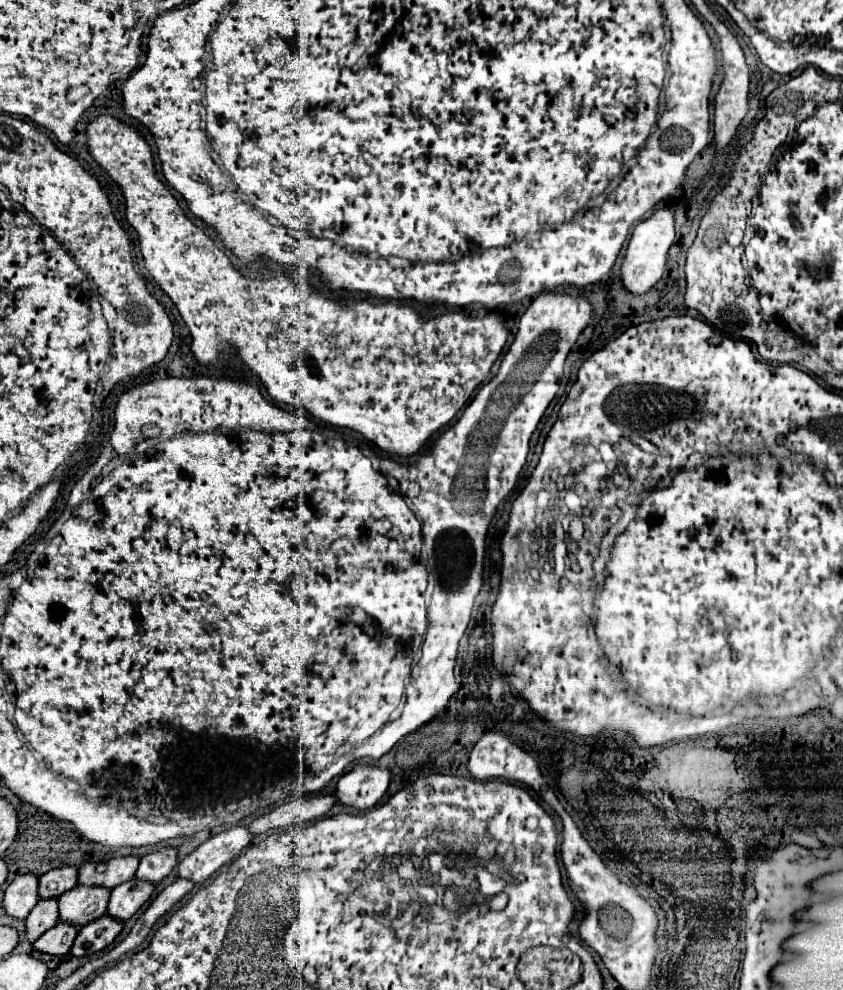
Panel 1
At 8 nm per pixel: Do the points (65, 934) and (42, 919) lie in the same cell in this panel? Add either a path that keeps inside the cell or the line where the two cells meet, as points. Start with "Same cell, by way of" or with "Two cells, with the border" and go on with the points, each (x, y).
Two cells, with the border (33, 944), (41, 936), (44, 936), (44, 933), (46, 933), (48, 929), (52, 929), (52, 927), (55, 927), (59, 922)

